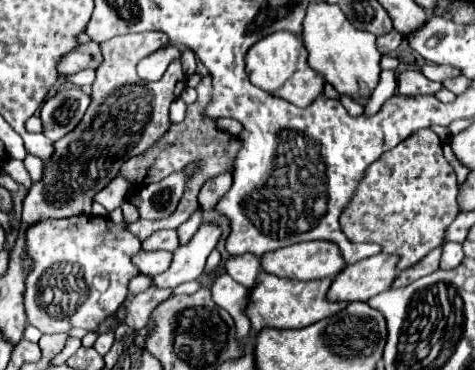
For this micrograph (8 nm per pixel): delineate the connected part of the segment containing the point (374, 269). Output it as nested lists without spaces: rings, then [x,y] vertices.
[[[376,254],[376,256],[370,256],[362,262],[354,262],[350,266],[346,266],[334,280],[332,280],[332,286],[328,290],[328,302],[366,302],[370,300],[372,296],[388,290],[396,278],[396,262],[398,262],[398,256],[394,254]]]

